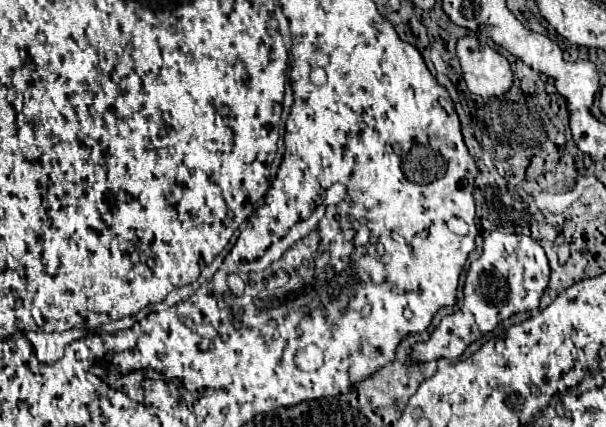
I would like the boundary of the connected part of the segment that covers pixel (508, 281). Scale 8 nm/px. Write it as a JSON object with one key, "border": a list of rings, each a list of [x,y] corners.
{"border":[[[498,231],[490,233],[484,239],[482,255],[470,263],[464,285],[464,305],[456,313],[442,317],[428,341],[410,345],[410,363],[420,365],[440,357],[460,357],[472,341],[494,331],[500,321],[520,311],[538,309],[540,297],[548,287],[548,277],[548,257],[538,241],[528,235],[504,235]]]}

